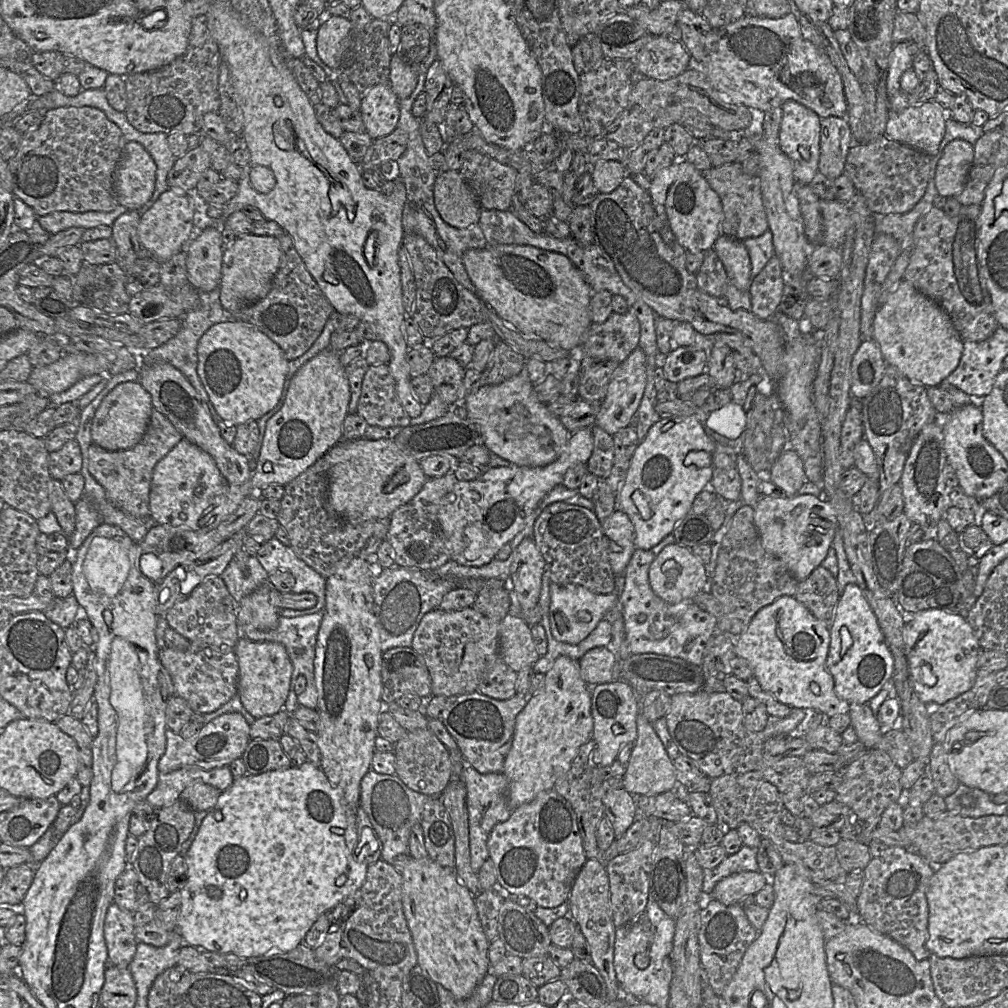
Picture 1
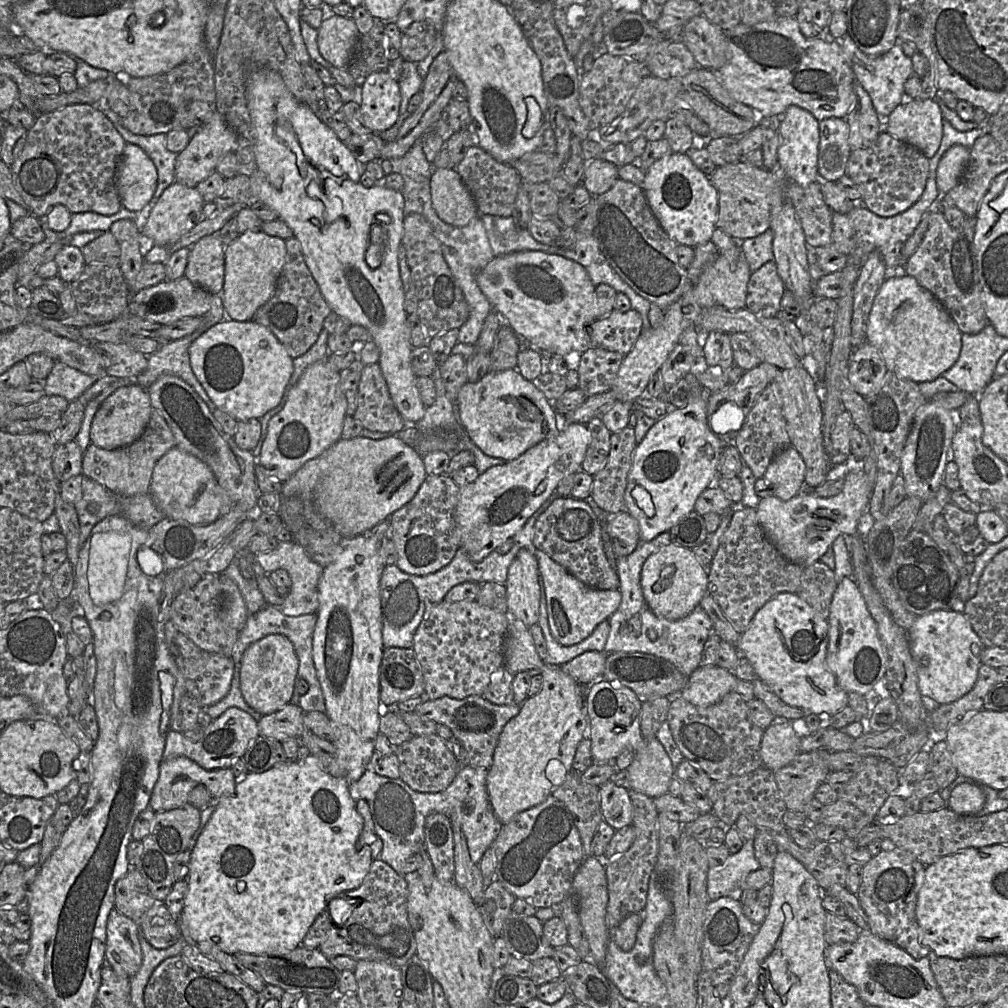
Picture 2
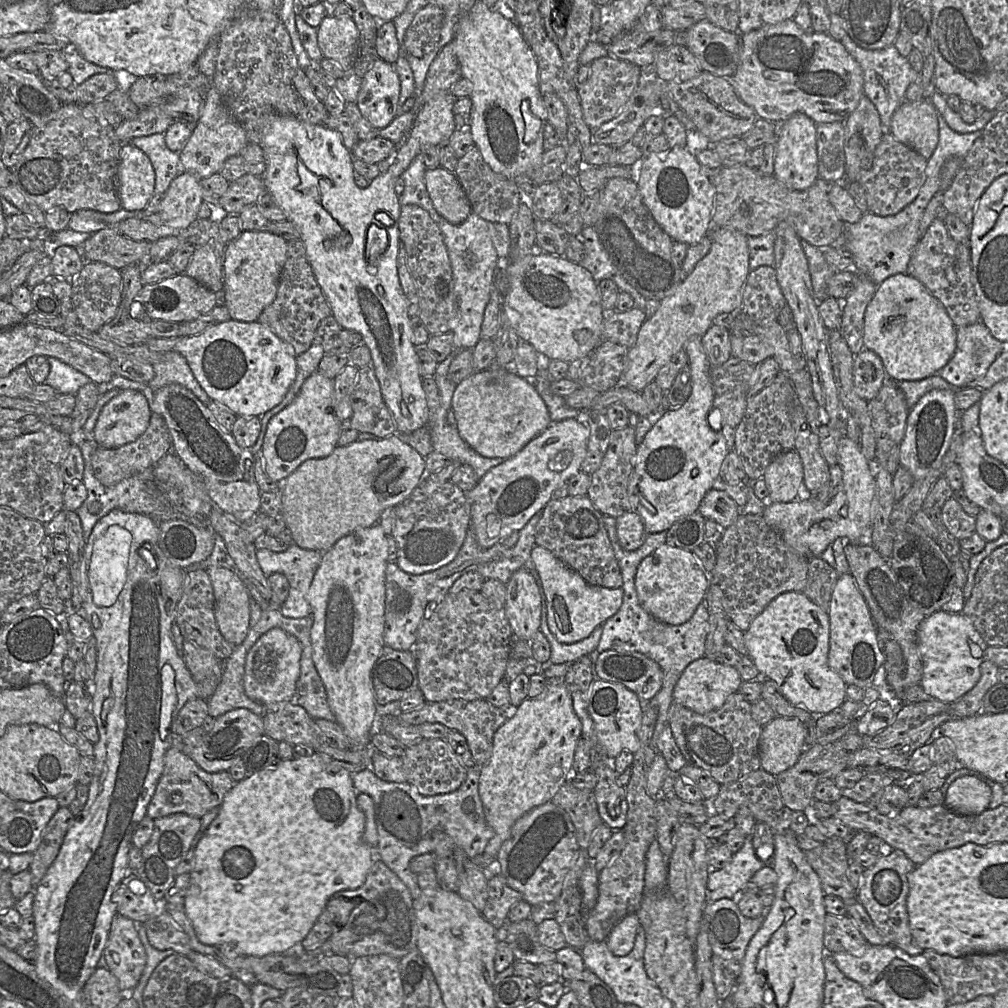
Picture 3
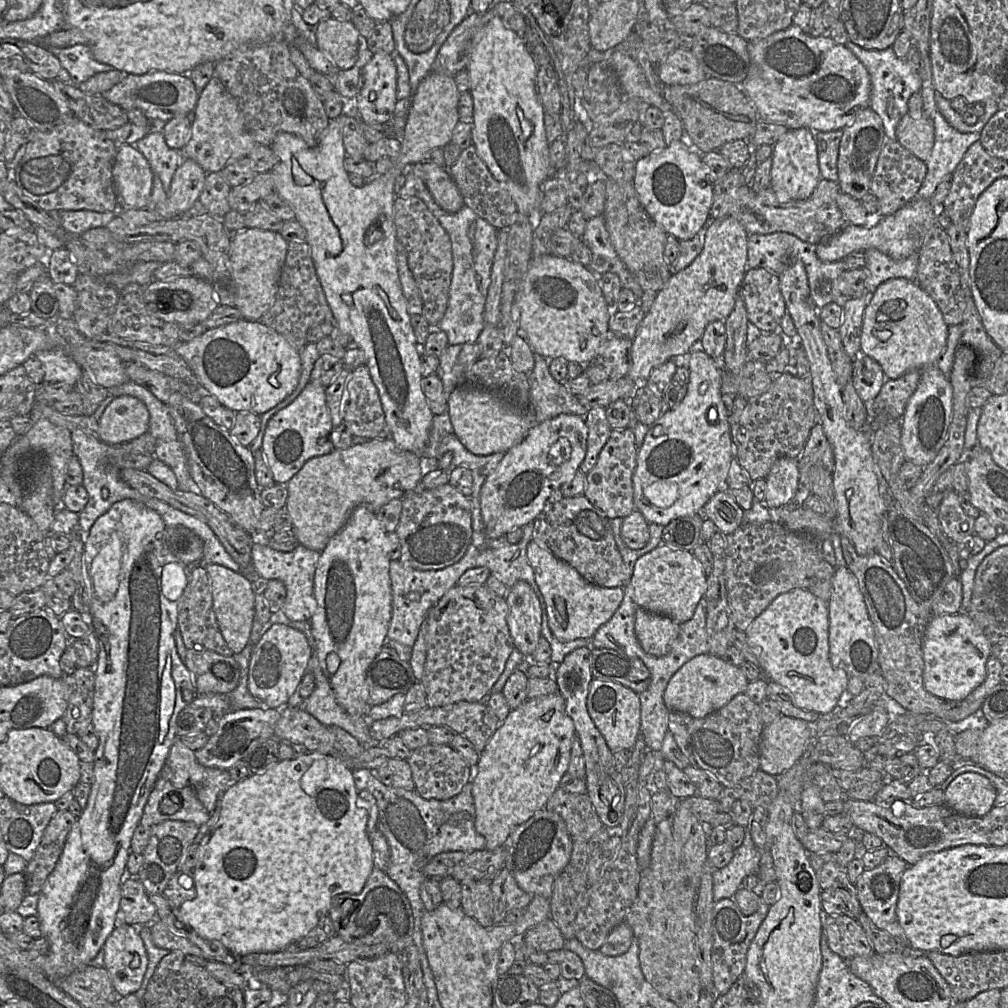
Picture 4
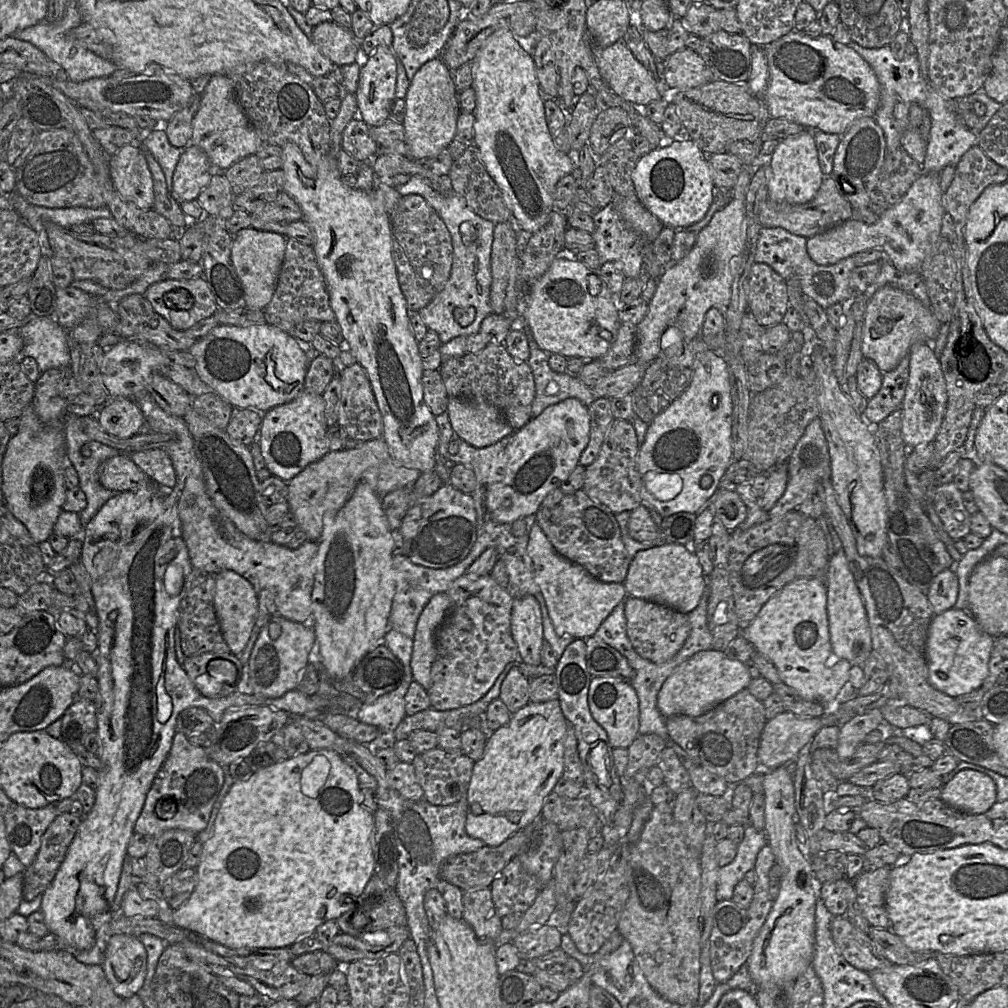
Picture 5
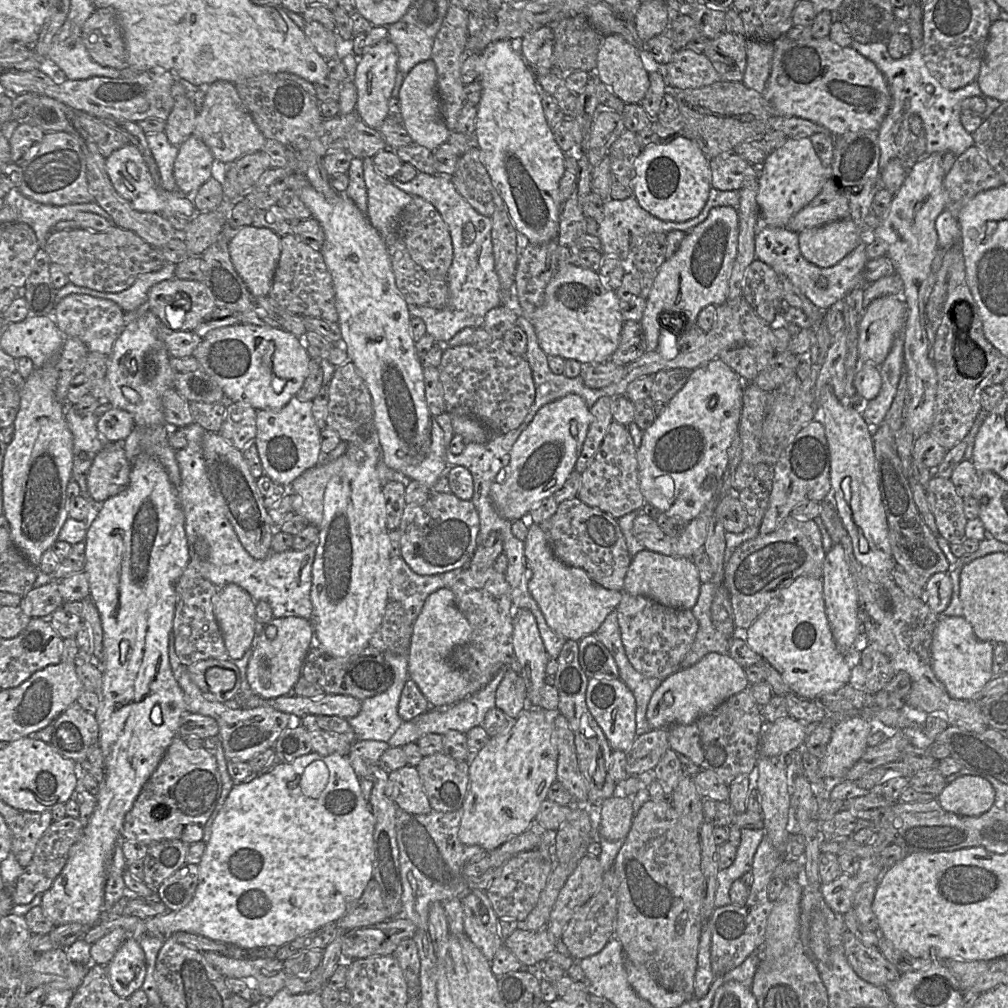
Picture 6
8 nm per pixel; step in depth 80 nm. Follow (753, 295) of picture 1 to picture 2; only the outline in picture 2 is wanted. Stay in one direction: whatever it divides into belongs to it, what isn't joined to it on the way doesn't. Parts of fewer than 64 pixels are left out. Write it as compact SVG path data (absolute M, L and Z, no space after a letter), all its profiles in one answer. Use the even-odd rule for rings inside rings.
M775 261L764 264L750 277L747 286L746 309L757 317L776 317L785 289Z

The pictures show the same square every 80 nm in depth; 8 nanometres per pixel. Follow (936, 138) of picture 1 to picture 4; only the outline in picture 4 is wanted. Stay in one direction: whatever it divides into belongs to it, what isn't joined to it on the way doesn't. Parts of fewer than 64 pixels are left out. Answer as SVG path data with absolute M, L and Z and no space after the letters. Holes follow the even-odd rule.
M904 115L896 127L896 139L922 161L927 161L934 145L934 123L931 118L914 119Z

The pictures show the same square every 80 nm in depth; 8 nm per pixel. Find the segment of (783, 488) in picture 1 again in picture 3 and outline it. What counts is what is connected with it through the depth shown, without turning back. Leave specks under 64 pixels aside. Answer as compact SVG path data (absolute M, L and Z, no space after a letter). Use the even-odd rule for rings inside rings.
M792 449L779 454L767 467L763 479L769 491L769 502L794 501L804 487L804 468L799 453Z

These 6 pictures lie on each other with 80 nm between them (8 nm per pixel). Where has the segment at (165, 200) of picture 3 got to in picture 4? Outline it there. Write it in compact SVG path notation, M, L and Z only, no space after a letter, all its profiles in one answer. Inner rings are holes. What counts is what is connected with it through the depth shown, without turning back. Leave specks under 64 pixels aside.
M182 160L173 175L168 192L168 204L177 214L182 216L199 200L206 175L207 173L194 160Z

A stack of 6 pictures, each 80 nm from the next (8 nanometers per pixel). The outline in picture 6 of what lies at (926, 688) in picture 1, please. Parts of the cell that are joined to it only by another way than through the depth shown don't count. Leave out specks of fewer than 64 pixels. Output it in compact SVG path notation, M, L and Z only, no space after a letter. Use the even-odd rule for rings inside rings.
M939 615L931 645L932 669L948 694L955 699L970 700L991 680L995 644L979 640L963 616Z

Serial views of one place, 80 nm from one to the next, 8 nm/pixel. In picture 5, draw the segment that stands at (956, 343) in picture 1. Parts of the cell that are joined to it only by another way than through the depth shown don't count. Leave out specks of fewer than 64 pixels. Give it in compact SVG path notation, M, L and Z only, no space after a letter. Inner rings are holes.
M885 285L868 298L861 351L864 358L873 360L881 372L888 372L895 369L899 362L909 355L911 346L916 342L934 342L940 327L941 322L933 311L912 294L892 285Z

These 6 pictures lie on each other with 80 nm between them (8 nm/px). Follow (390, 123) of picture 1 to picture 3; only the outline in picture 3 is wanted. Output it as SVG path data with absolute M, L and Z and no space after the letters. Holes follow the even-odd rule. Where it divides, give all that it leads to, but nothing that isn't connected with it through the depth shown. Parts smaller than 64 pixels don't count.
M378 58L362 78L356 104L369 123L382 129L396 117L400 80L393 64Z

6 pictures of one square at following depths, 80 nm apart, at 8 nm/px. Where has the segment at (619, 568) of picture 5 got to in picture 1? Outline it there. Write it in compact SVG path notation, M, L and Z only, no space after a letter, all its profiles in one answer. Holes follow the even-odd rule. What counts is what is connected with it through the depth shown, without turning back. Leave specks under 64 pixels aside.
M564 501L554 502L536 519L533 539L545 560L551 583L577 584L597 594L614 591L615 575L605 550L601 523L594 512Z

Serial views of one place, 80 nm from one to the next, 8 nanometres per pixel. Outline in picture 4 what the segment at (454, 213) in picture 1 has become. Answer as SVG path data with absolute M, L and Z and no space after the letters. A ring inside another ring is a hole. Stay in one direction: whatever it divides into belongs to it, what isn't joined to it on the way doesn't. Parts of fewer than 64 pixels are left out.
M418 162L409 169L427 186L435 202L445 211L455 213L464 205L464 199L446 167Z

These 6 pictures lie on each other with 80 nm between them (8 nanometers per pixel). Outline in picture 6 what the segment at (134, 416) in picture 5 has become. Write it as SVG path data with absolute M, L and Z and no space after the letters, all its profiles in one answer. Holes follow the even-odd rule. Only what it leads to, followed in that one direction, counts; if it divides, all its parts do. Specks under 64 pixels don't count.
M112 407L98 418L97 430L109 443L123 443L135 427L131 413Z

